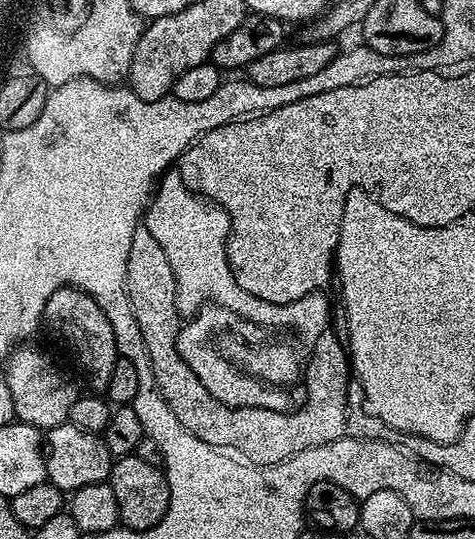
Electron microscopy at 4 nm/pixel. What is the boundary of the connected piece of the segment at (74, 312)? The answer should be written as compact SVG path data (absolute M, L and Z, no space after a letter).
M61 288L52 294L52 298L48 298L42 319L45 327L50 327L66 343L83 378L94 387L91 389L98 394L105 393L112 378L112 369L120 359L116 334L112 330L112 322L108 322L108 314L100 310L98 303L88 293L78 288Z

